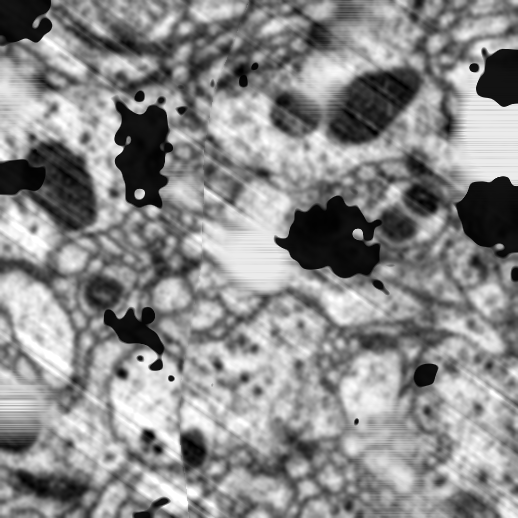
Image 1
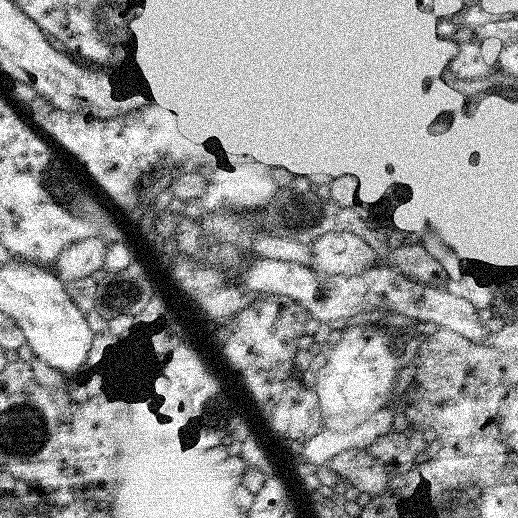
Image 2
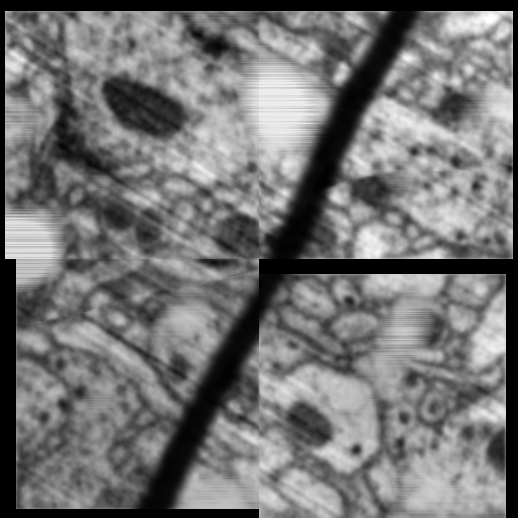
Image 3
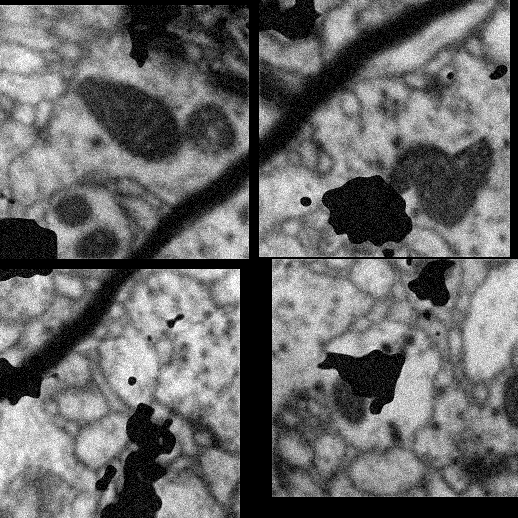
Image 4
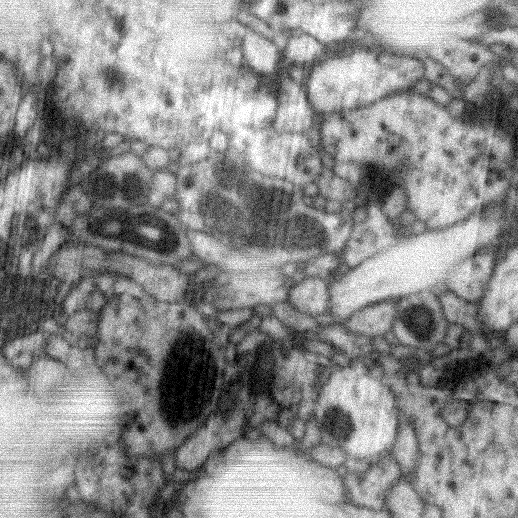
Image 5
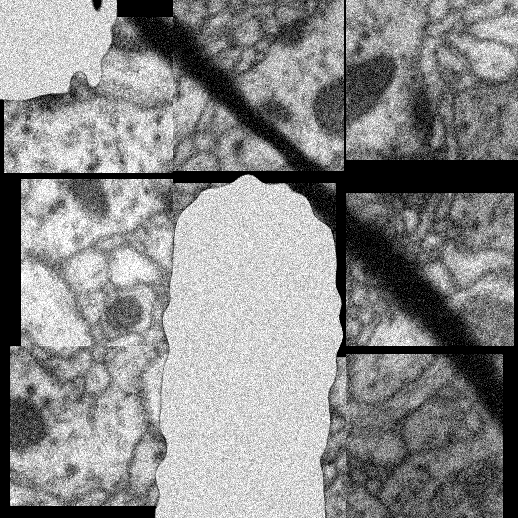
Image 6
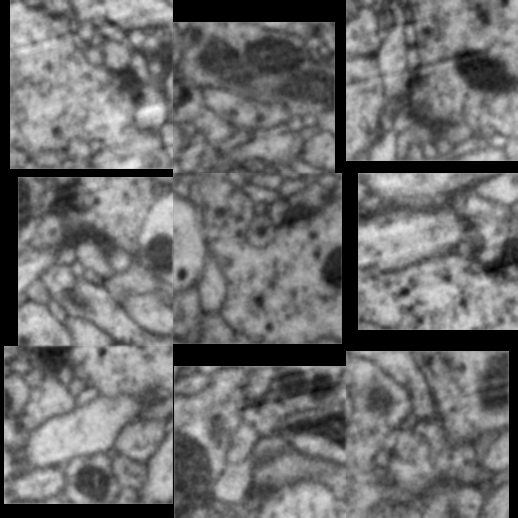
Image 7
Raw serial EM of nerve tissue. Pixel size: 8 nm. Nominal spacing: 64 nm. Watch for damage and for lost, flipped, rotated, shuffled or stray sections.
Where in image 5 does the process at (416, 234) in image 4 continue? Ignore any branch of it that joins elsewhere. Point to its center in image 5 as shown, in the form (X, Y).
(468, 279)

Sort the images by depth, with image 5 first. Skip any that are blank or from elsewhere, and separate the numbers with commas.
5, 7, 3, 6, 2, 1, 4

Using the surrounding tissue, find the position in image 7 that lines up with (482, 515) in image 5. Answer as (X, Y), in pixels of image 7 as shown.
(285, 335)

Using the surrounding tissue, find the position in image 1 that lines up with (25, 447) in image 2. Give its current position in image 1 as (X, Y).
(14, 440)

